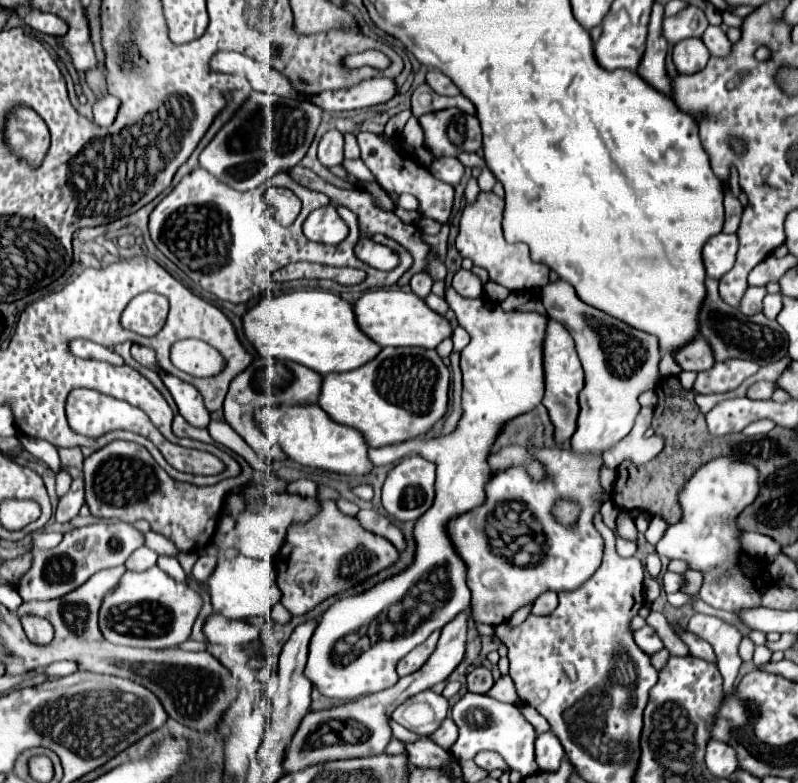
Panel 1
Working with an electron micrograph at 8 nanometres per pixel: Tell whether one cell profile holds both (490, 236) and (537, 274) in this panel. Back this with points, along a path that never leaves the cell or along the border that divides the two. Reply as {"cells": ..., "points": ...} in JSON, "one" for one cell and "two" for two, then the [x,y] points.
{"cells":"one","points":[[503,266]]}

